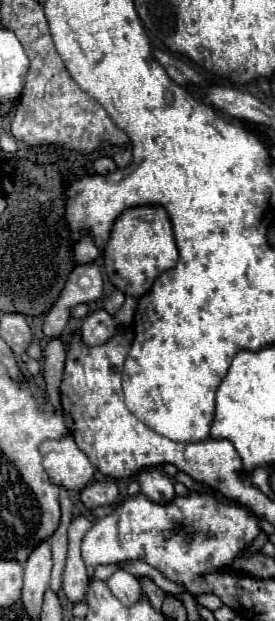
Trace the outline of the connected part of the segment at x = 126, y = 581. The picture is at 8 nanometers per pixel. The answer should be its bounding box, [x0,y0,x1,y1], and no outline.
[106,569,142,605]

